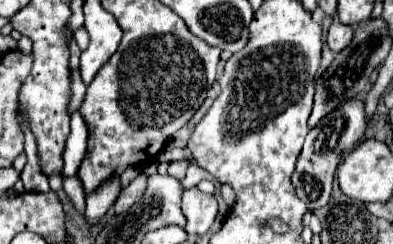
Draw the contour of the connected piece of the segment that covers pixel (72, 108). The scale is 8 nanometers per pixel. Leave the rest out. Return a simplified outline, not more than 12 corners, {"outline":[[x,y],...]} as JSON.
{"outline":[[79,69],[70,74],[71,98],[67,113],[82,105],[87,86]]}

